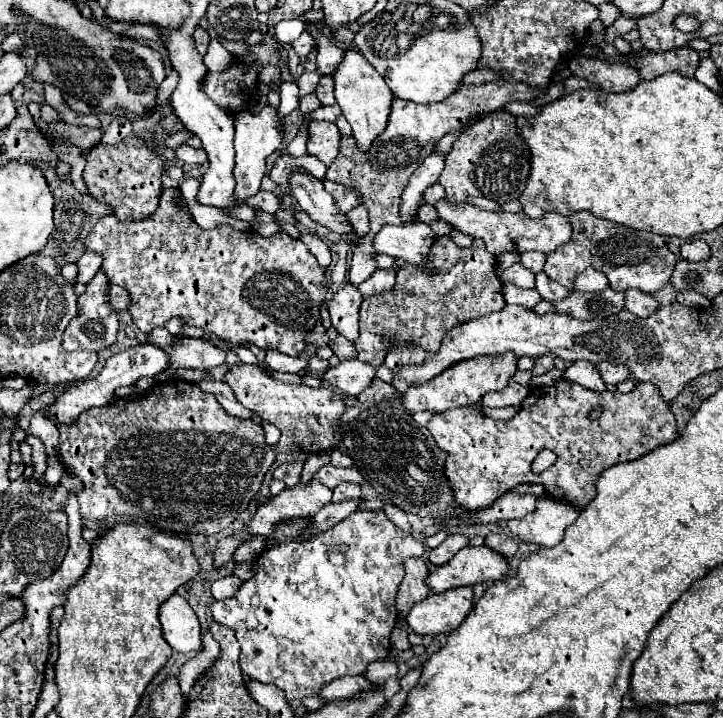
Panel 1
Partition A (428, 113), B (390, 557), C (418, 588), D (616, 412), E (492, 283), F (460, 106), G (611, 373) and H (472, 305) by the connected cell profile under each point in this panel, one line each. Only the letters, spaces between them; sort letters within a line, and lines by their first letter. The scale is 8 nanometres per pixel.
A F
B
C
D
E H
G

